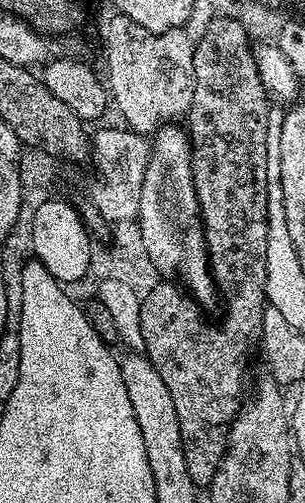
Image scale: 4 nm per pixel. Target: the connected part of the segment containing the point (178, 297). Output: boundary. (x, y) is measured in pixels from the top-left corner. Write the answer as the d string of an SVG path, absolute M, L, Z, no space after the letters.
M214 16L208 30L201 37L200 41L194 44L194 91L192 92L192 104L188 111L190 126L190 163L192 164L192 176L194 187L198 193L198 209L202 216L202 225L206 231L206 248L212 255L212 273L219 283L226 282L224 294L230 299L226 302L226 326L214 327L205 318L203 311L197 302L188 297L187 291L181 285L170 280L159 280L150 291L141 295L140 304L140 333L144 336L144 353L150 362L160 372L160 380L172 392L172 400L176 404L176 416L180 416L180 436L184 448L184 464L188 464L188 476L192 476L195 487L209 487L210 482L216 476L220 468L220 460L226 455L226 441L230 438L230 425L234 417L238 415L239 409L244 401L242 385L246 382L246 357L250 354L250 342L257 343L262 329L262 311L267 305L266 301L266 257L268 256L268 185L267 185L267 131L269 112L272 109L271 99L268 97L264 84L260 80L258 71L258 60L255 47L252 45L251 34L237 22L236 19Z

